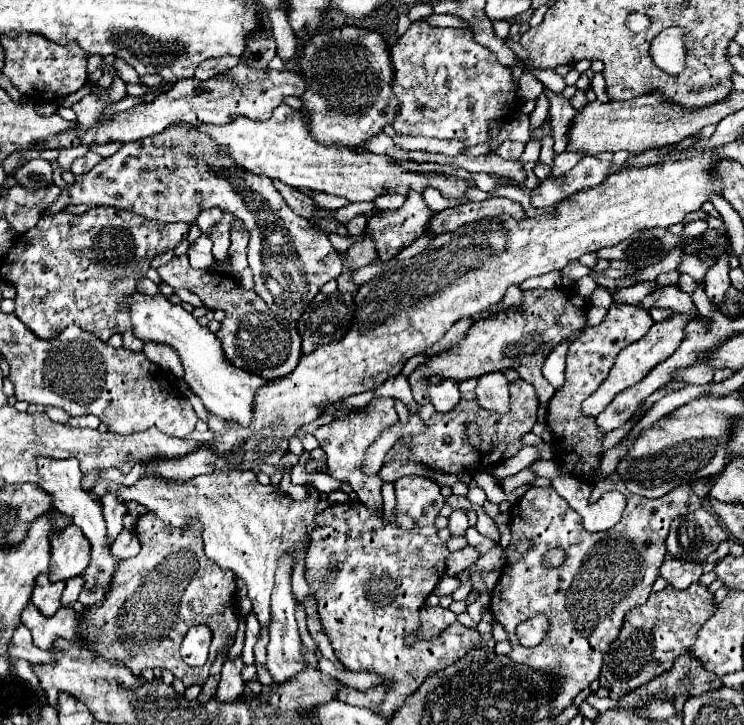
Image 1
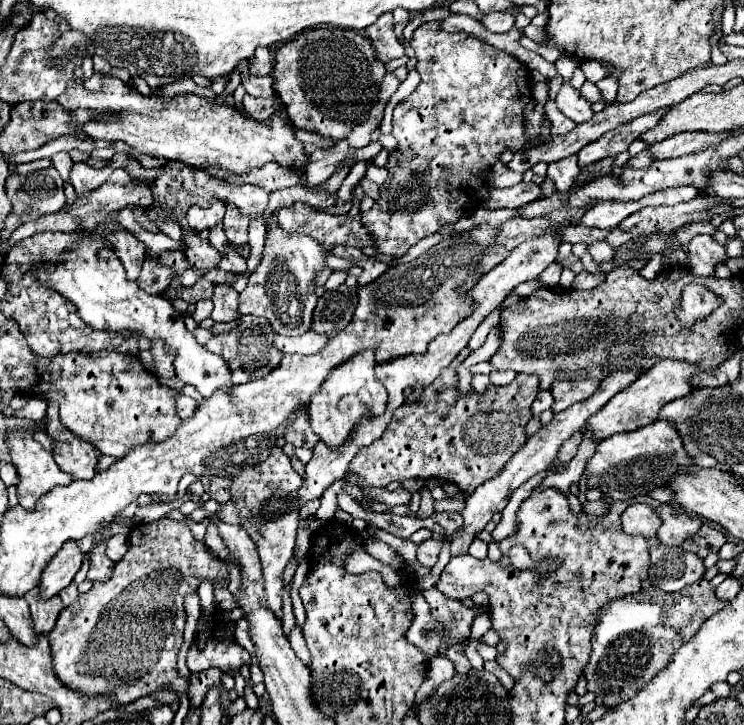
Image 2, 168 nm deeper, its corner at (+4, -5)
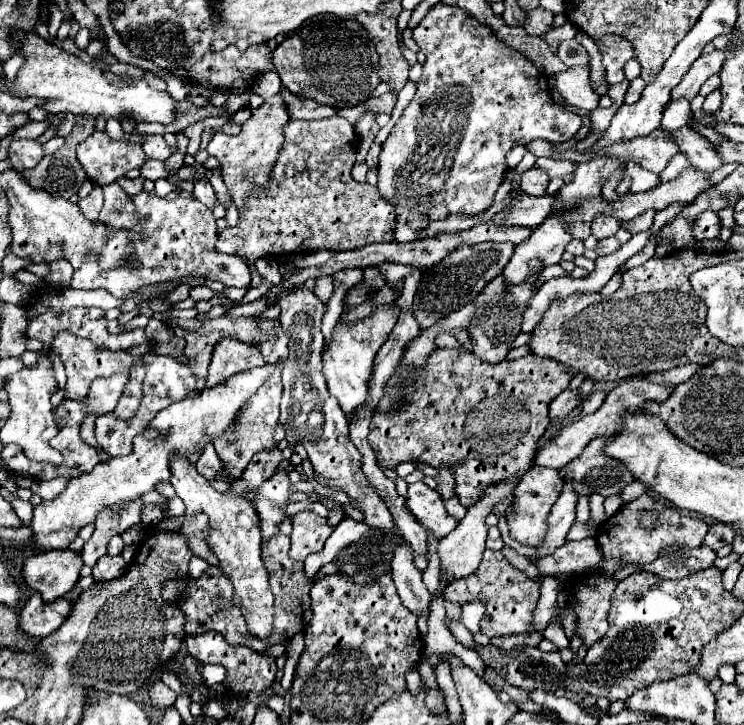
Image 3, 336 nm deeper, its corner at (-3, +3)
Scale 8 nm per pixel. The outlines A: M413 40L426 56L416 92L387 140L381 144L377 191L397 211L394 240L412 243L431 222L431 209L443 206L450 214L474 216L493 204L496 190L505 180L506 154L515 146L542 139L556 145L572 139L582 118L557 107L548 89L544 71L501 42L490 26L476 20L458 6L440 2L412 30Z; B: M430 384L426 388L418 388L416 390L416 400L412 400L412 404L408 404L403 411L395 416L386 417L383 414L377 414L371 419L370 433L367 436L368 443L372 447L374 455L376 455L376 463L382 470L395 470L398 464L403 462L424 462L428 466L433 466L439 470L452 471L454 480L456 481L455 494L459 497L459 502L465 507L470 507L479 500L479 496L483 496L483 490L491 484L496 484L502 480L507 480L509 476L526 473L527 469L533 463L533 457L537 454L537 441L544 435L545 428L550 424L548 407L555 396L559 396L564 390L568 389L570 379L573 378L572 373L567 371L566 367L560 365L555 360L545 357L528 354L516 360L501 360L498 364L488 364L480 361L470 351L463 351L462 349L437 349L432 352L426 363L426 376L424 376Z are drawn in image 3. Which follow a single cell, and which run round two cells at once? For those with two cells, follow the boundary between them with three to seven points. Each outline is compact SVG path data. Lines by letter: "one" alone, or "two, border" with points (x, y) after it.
A: one
B: one

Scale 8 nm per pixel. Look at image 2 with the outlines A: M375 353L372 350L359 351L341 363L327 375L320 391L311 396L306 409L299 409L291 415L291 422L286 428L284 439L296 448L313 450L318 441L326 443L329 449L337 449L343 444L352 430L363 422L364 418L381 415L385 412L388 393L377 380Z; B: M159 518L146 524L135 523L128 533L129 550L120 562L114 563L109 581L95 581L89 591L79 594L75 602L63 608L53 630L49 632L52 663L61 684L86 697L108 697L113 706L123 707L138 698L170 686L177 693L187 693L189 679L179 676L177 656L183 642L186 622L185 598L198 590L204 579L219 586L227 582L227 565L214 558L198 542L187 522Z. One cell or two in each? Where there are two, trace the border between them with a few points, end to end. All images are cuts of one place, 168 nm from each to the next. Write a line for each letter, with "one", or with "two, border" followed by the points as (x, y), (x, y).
A: two, border (306, 408), (310, 426), (320, 440)
B: one

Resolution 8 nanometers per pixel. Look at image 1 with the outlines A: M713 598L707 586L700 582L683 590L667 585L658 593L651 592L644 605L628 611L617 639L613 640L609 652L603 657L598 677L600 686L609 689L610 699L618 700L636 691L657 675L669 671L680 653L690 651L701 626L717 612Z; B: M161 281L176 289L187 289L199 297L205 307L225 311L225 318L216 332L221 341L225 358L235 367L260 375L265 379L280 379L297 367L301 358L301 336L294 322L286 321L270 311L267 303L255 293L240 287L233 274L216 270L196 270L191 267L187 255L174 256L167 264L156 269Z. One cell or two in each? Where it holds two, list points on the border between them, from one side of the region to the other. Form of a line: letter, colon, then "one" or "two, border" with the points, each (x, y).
A: one
B: one

